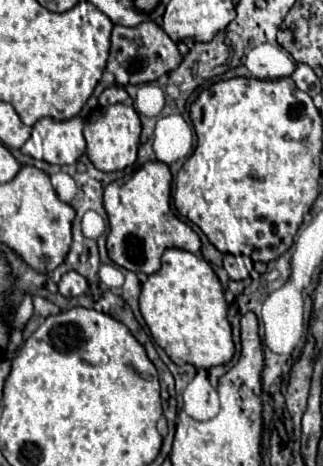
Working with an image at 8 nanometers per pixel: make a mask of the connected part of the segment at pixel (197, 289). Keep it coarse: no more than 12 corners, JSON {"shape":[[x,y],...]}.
{"shape":[[176,248],[142,284],[140,312],[178,366],[234,356],[224,288]]}

